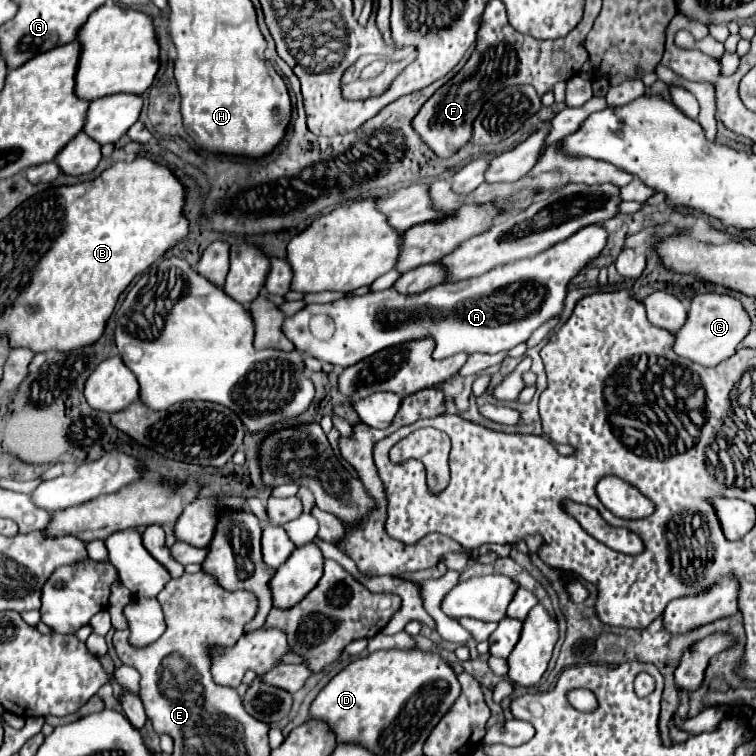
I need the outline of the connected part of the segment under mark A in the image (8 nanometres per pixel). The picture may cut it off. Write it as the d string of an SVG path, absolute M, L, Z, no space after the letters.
M594 224L590 228L580 228L574 236L562 240L560 244L548 248L542 254L536 254L534 258L524 258L512 264L496 266L484 276L468 278L456 284L438 284L438 288L430 288L418 296L402 296L394 288L388 288L382 292L372 292L356 298L342 298L328 304L308 304L300 312L284 320L282 332L298 352L318 358L322 362L330 362L338 368L352 366L382 348L426 336L432 336L436 340L434 348L436 360L454 356L462 350L468 354L472 352L496 354L502 350L510 350L520 342L526 342L540 324L562 312L562 302L566 296L568 282L584 268L586 262L590 262L602 252L606 240L608 240L606 228L602 224Z

